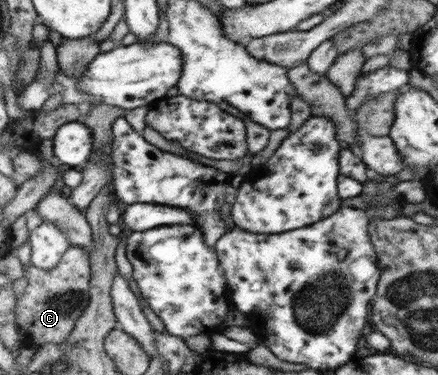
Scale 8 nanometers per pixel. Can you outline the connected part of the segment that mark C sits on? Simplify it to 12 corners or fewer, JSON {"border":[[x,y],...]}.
{"border":[[89,251],[29,265],[23,341],[65,342],[88,304]]}

